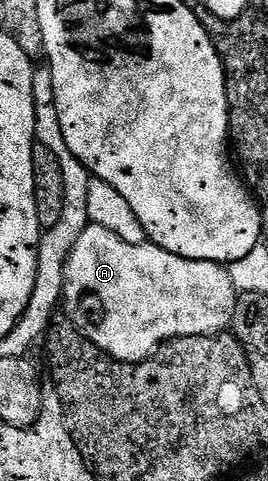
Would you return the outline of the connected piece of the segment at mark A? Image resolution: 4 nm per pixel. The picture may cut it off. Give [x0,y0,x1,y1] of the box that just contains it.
[62,223,237,364]

